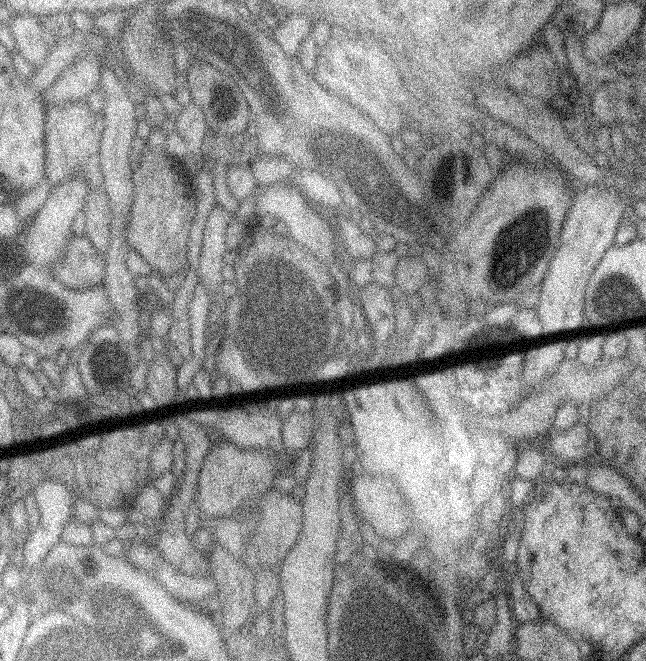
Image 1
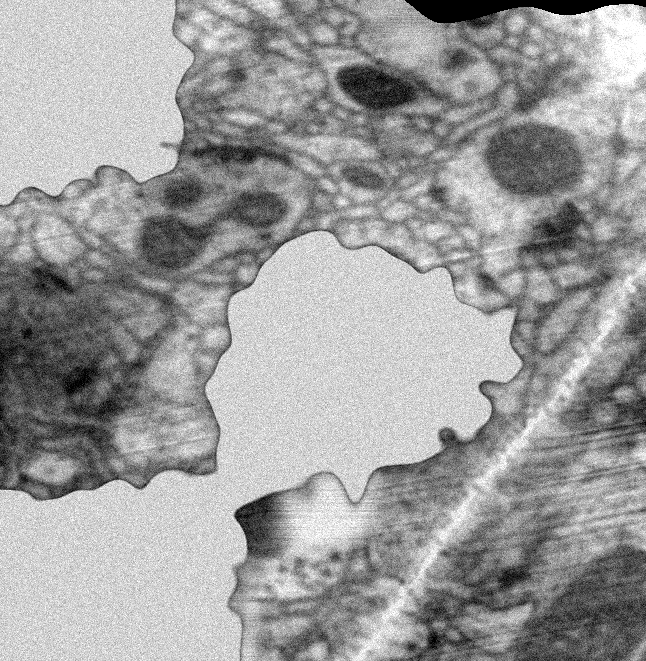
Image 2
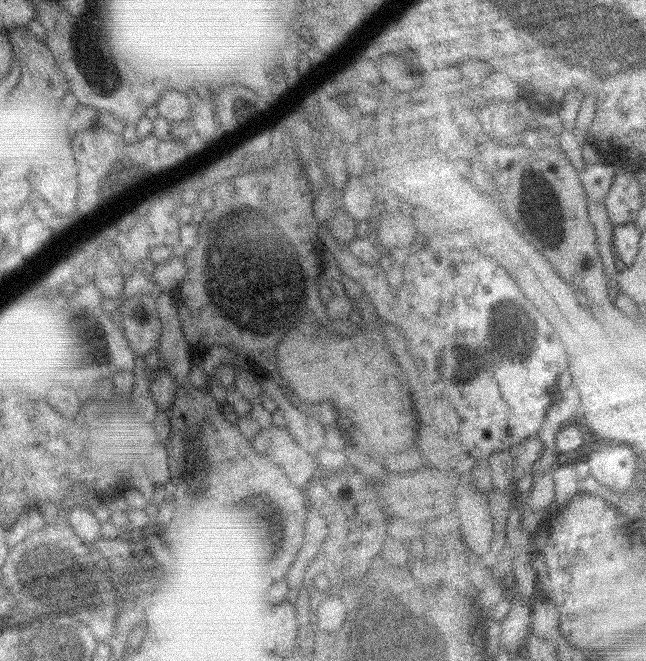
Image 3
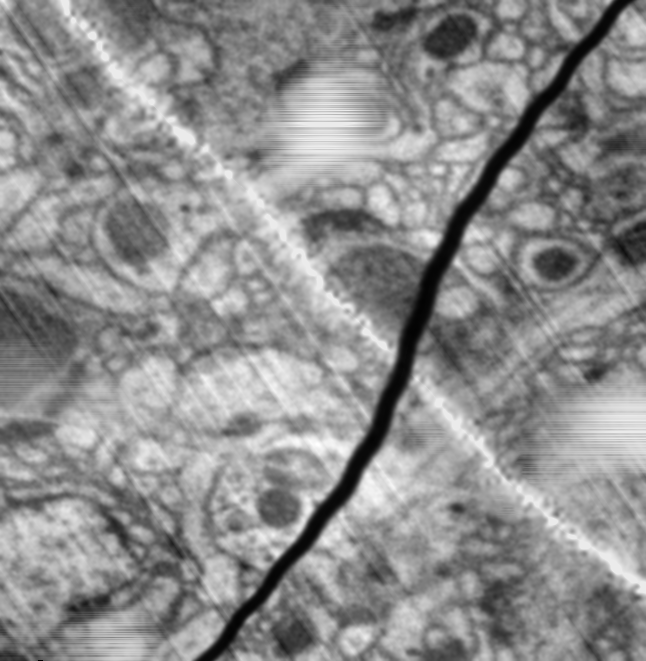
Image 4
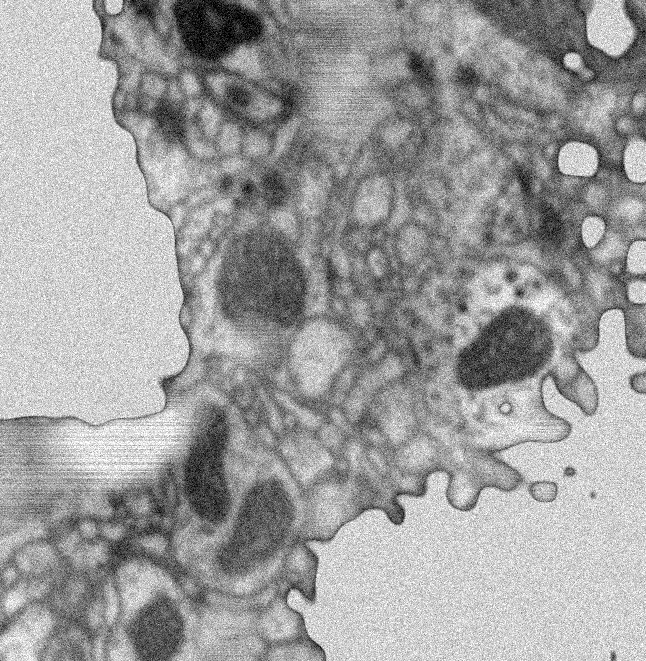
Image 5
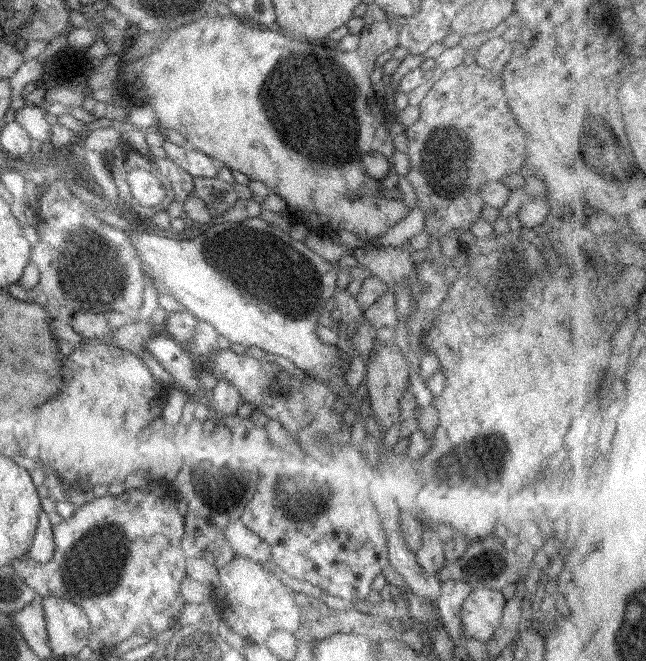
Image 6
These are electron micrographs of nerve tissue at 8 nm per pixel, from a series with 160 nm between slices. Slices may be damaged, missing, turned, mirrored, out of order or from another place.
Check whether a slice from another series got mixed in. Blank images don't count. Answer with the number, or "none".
6

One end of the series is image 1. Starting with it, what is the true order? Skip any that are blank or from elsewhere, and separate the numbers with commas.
1, 4, 3, 5, 2

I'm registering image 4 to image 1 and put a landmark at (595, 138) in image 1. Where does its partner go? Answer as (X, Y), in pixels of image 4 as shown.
(467, 634)

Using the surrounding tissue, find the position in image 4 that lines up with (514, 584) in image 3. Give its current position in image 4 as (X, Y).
(53, 487)

